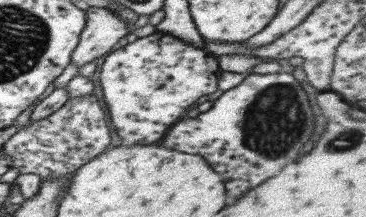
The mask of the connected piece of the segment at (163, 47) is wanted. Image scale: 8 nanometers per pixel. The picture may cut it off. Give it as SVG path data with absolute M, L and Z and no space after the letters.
M155 31L151 35L145 37L139 37L135 42L131 42L131 44L127 44L123 46L123 48L119 48L119 50L115 50L115 52L111 52L107 57L103 58L103 64L101 64L101 74L99 74L99 82L101 82L101 90L103 90L103 96L105 98L105 102L107 103L107 108L109 109L109 114L111 115L111 122L113 122L113 128L117 130L117 136L121 138L121 142L123 142L123 146L133 146L133 144L137 144L137 146L143 146L143 144L153 144L153 142L157 142L157 140L161 140L163 138L163 132L167 132L179 118L181 118L181 114L186 114L185 110L191 106L196 107L196 102L201 98L201 96L210 96L214 97L217 95L217 84L219 82L220 77L224 73L223 70L219 67L217 55L216 53L211 53L204 49L195 48L195 46L191 46L178 40L175 36L171 36L171 34L163 33L161 31Z

